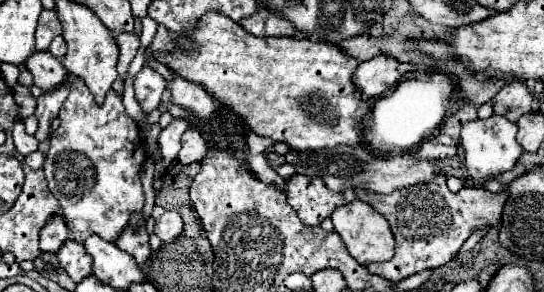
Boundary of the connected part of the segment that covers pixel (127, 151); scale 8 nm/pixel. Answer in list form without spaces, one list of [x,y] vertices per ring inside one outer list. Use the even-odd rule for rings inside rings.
[[[74,79],[74,87],[70,87],[70,95],[60,109],[60,127],[50,137],[50,151],[44,163],[48,187],[62,205],[74,241],[84,243],[86,237],[98,235],[114,243],[130,215],[142,213],[140,169],[144,161],[140,129],[126,115],[122,97],[110,91],[104,105],[98,105],[82,79]]]

